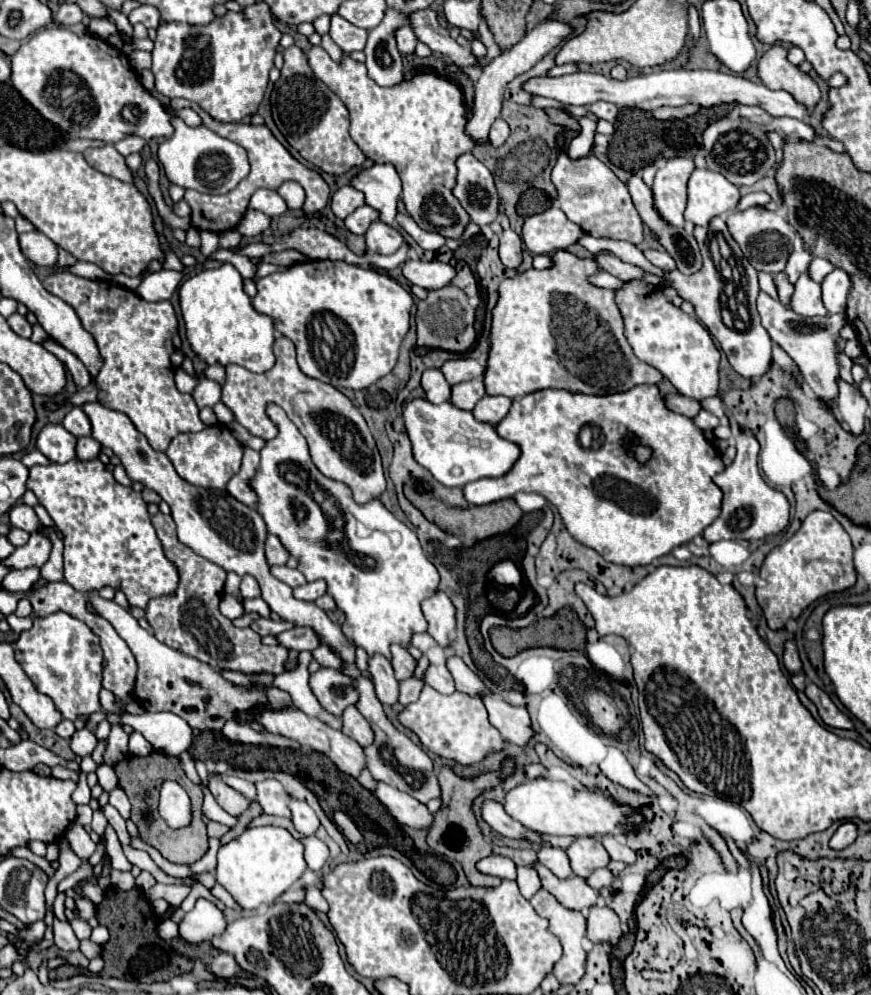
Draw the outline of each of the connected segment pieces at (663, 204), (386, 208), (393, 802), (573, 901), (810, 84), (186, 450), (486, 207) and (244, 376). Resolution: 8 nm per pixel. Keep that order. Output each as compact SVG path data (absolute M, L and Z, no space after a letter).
M671 158L665 160L653 182L653 196L655 208L659 216L669 222L671 226L683 226L683 212L687 204L687 180L695 164L691 158Z
M373 164L361 170L351 186L365 194L365 202L381 212L381 222L390 226L395 224L397 200L401 194L401 180L393 164Z
M379 782L377 790L373 794L381 800L381 804L389 810L389 814L399 824L405 824L405 826L411 826L417 830L429 830L431 828L433 814L427 810L425 804L421 804L413 796L409 796L397 788L391 788L383 782Z
M535 864L535 870L541 876L543 888L553 894L565 908L587 912L591 906L597 904L597 890L593 890L583 878L571 876L567 880L559 880L551 870L547 870L543 864Z
M771 46L757 62L759 80L771 90L785 90L805 108L813 108L819 98L819 86L797 66L787 62L787 48Z
M207 426L197 434L179 434L175 440L171 440L167 452L169 460L173 462L177 474L187 480L193 486L201 488L213 488L213 490L223 490L233 474L239 472L241 468L241 456L243 456L243 446L239 440L231 434L227 426Z
M471 152L459 156L455 166L457 166L457 186L453 194L467 210L471 220L479 226L497 220L499 196L491 172Z
M277 336L273 342L273 354L277 362L263 374L253 374L243 366L229 364L225 368L227 378L223 384L221 402L235 414L235 420L241 426L263 440L275 438L277 432L275 424L271 424L271 418L265 412L267 404L279 404L305 436L311 460L323 476L347 484L357 504L367 504L367 500L379 498L385 492L381 456L361 412L331 384L309 378L299 370L295 360L295 344L289 338Z

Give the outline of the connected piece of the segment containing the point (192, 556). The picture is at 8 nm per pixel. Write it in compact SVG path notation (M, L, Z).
M161 512L155 514L153 526L159 534L167 558L175 562L181 574L179 588L175 590L175 594L155 598L147 606L147 622L153 630L153 636L159 642L167 644L169 648L175 648L205 664L211 664L213 668L241 670L245 674L253 674L253 672L281 674L283 662L287 660L287 648L265 646L255 630L235 628L231 620L219 612L219 600L223 594L227 572L221 566L209 562L207 558L191 552L191 548L187 548L185 544L179 544L175 536L175 522L171 520L171 516L165 516Z

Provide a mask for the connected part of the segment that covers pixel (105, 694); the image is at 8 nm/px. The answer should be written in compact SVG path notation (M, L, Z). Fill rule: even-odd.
M101 690L101 706L105 712L113 712L113 714L127 714L125 710L121 710L115 702L115 696L109 690Z

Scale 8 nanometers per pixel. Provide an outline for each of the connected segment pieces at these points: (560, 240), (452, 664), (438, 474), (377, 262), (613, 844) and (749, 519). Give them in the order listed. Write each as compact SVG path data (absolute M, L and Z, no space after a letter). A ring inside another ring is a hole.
M547 208L523 222L523 242L533 254L551 254L563 250L583 236L583 230L573 224L559 208Z
M457 656L449 658L447 660L447 668L453 674L459 692L469 694L469 696L475 696L475 698L481 698L481 696L489 696L491 694L489 688L483 684L483 680L473 670L469 670L467 664L461 658L457 658Z
M417 398L417 400L409 402L403 408L403 422L405 422L407 434L411 438L415 460L421 466L425 466L445 486L459 486L459 488L463 488L467 482L473 482L473 480L479 480L479 478L503 476L505 472L511 470L511 466L519 458L519 448L513 442L499 438L491 424L477 422L471 412L459 410L451 402L443 402L443 404L435 406L431 402L427 402L425 398Z
M404 243L395 254L389 254L389 256L381 256L381 254L373 254L371 256L371 264L373 266L379 266L383 270L393 270L397 266L401 266L405 260L407 260L409 246Z
M605 836L603 846L609 852L611 860L619 860L619 862L625 862L625 864L631 864L635 860L635 852L615 836Z
M741 432L737 436L737 456L733 464L727 466L721 474L713 476L713 482L723 492L723 502L721 514L703 530L703 538L709 544L719 540L763 540L767 536L783 532L783 528L789 524L789 502L781 492L773 488L769 488L769 492L753 492L753 482L761 482L763 486L767 486L757 468L757 454L759 444L755 436Z

